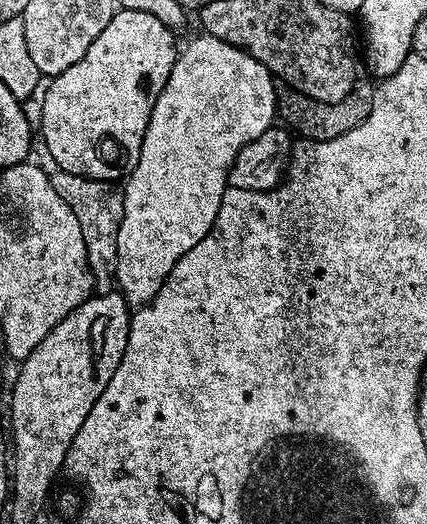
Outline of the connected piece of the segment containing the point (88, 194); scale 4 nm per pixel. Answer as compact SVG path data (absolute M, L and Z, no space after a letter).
M57 169L50 174L51 185L55 185L55 193L67 201L71 213L79 220L79 229L83 229L83 245L87 245L87 261L89 262L89 272L93 274L93 285L96 294L107 294L112 292L115 287L117 277L117 238L119 237L119 225L123 221L123 201L124 194L117 191L112 182L104 179L88 179L86 175L76 175Z

